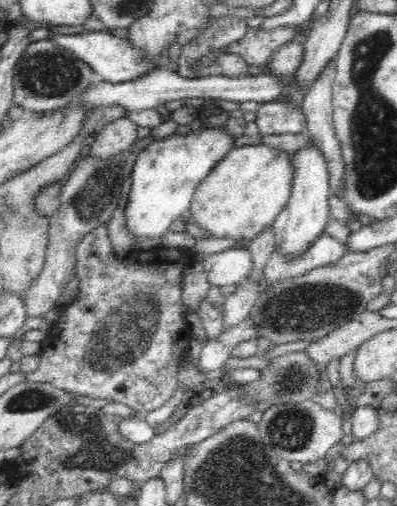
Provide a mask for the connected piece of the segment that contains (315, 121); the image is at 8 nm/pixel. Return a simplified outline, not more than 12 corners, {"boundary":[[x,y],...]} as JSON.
{"boundary":[[335,59],[324,62],[305,94],[302,113],[311,140],[329,166],[339,195],[342,155],[332,127]]}

